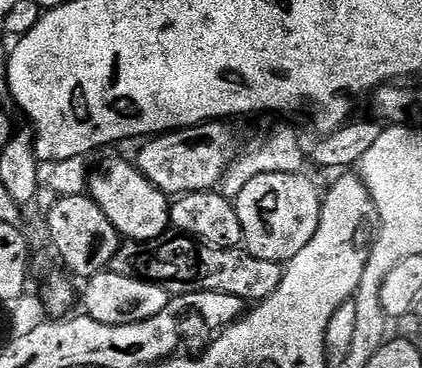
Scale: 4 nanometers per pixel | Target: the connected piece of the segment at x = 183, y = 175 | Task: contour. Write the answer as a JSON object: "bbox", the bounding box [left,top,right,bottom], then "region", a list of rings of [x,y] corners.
{"bbox":[136,122,240,198],"region":[[[211,122],[209,124],[197,124],[195,128],[180,128],[177,132],[164,132],[147,139],[139,147],[136,153],[138,169],[167,197],[177,198],[185,192],[209,192],[217,189],[222,183],[222,175],[230,169],[230,164],[240,151],[240,143],[234,137],[231,125],[226,122]]]}

